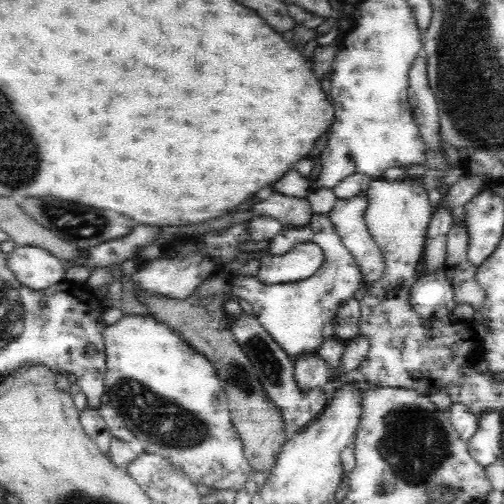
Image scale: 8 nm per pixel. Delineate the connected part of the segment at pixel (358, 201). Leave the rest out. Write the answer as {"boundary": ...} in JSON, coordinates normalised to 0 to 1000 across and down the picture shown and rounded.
{"boundary":[[[726,381],[690,397],[669,393],[651,425],[667,464],[712,528],[722,567],[748,558],[760,540],[754,490],[738,472],[722,433],[728,405]]]}

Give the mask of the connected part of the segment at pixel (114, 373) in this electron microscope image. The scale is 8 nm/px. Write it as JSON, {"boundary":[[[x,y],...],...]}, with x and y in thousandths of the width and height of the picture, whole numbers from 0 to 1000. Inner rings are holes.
{"boundary":[[[298,623],[244,625],[224,645],[210,647],[210,655],[202,659],[202,669],[206,669],[210,704],[208,780],[214,782],[218,802],[232,813],[246,841],[262,855],[268,869],[280,877],[284,897],[333,911],[337,921],[359,929],[377,946],[377,952],[383,952],[389,960],[407,960],[421,970],[460,972],[464,978],[476,974],[488,952],[500,948],[500,927],[496,927],[494,913],[488,913],[484,905],[478,865],[472,863],[470,849],[464,847],[462,835],[456,829],[446,770],[440,766],[423,722],[403,702],[389,698],[371,679],[365,679],[351,663],[345,663],[345,657],[331,643],[313,639]]]}

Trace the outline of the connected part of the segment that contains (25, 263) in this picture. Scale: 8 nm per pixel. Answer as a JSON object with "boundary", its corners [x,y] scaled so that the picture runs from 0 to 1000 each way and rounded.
{"boundary":[[[30,486],[16,522],[40,563],[71,577],[87,577],[131,556],[129,520],[67,486]]]}

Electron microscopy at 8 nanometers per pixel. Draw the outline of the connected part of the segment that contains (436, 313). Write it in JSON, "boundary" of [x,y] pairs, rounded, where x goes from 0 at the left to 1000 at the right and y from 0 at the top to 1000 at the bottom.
{"boundary":[[[885,530],[859,542],[835,548],[819,563],[813,603],[835,629],[875,633],[897,621],[901,611],[901,579],[893,558],[885,554]]]}

